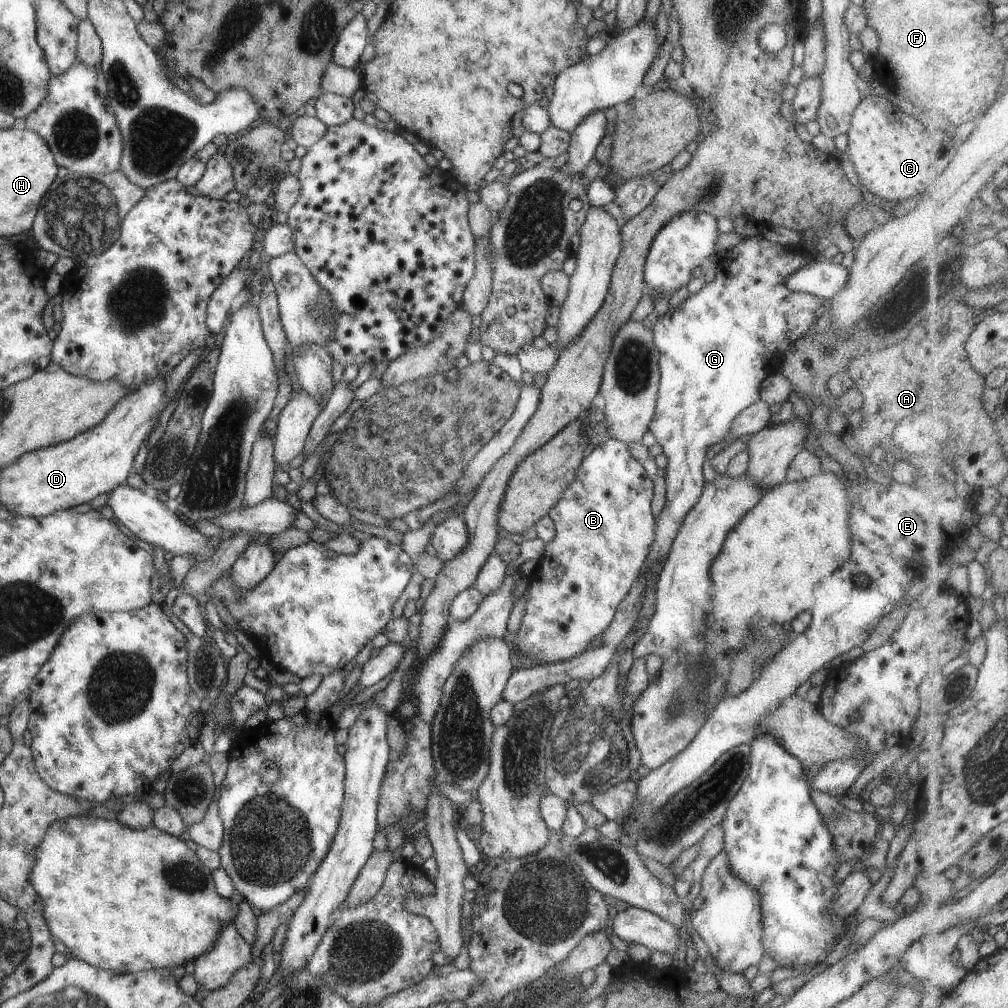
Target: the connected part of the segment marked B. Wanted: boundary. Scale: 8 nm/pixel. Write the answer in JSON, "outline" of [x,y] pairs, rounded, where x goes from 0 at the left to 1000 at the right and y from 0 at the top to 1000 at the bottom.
{"outline":[[[602,435],[602,437],[598,438],[594,442],[583,445],[580,452],[576,455],[574,462],[571,464],[568,476],[559,487],[556,495],[545,505],[544,511],[550,518],[550,531],[546,537],[540,540],[541,548],[538,549],[541,550],[541,554],[543,554],[545,558],[551,558],[551,562],[557,563],[559,571],[564,571],[564,573],[561,573],[561,577],[564,577],[564,583],[566,583],[566,585],[541,585],[541,583],[537,583],[537,585],[531,585],[530,588],[525,585],[520,591],[520,606],[517,610],[510,635],[514,645],[521,654],[526,653],[526,655],[530,656],[533,660],[544,660],[555,656],[562,656],[582,645],[582,639],[586,637],[586,633],[590,633],[592,629],[596,629],[599,626],[599,623],[602,623],[602,620],[608,613],[612,599],[614,599],[614,596],[622,589],[626,578],[635,569],[639,562],[639,556],[642,554],[644,548],[644,541],[648,536],[649,516],[644,503],[647,492],[646,477],[647,475],[640,469],[638,461],[626,452],[622,440],[619,438]]]}

